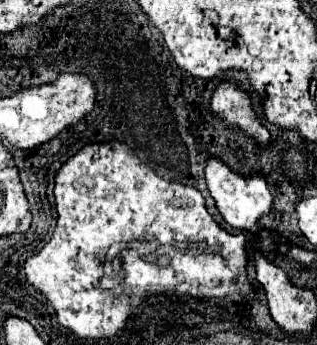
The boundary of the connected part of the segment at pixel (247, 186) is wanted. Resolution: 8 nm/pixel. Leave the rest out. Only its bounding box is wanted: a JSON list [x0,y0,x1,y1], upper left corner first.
[206,159,274,233]

